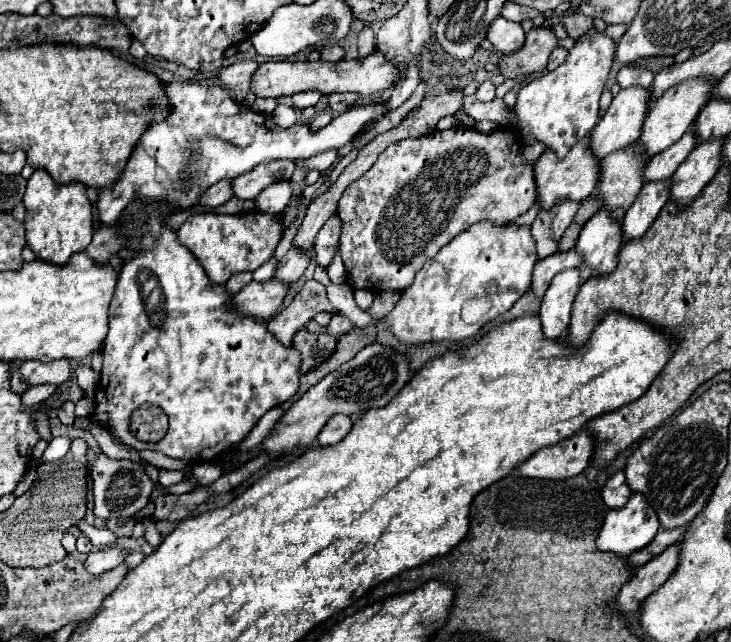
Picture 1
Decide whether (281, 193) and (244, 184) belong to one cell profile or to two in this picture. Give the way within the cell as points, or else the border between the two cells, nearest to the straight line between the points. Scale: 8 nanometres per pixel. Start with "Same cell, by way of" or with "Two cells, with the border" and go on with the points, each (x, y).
Two cells, with the border (252, 202), (261, 194), (261, 191), (264, 191), (267, 187), (270, 187), (271, 185), (274, 185), (278, 182), (290, 181)

